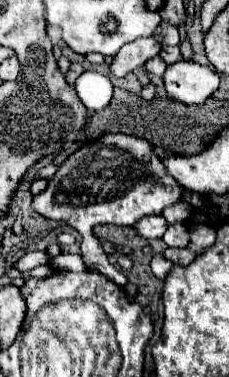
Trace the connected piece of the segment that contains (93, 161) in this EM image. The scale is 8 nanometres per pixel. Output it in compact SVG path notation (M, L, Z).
M105 134L95 142L87 142L75 154L71 154L51 178L45 192L33 200L35 212L49 220L59 220L75 228L81 236L81 258L89 270L97 270L111 282L125 288L127 278L117 270L101 248L101 242L93 236L95 224L135 224L141 216L161 214L163 208L179 202L183 188L169 178L153 154L153 148L145 140L137 140L125 134Z

